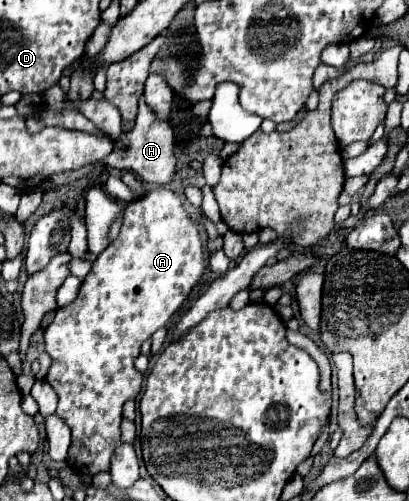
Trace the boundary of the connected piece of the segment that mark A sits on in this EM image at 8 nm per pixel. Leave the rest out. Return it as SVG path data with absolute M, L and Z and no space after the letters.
M160 186L126 206L124 224L116 242L112 242L94 260L76 300L58 308L52 324L44 332L46 352L52 356L46 382L58 394L58 416L62 416L72 430L72 446L68 454L70 462L88 466L90 474L110 470L110 456L120 444L122 406L142 388L142 374L134 368L140 346L172 318L172 314L182 306L192 288L198 284L202 274L204 248L198 222L184 210L178 194Z

